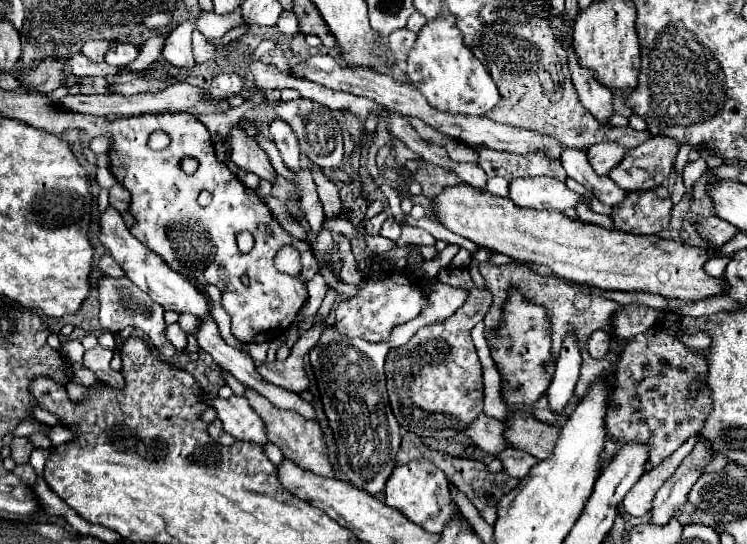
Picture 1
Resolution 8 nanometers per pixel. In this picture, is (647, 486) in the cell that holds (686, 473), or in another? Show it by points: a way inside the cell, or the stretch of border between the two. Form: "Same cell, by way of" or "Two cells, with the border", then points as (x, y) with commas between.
Two cells, with the border (649, 513), (657, 490), (675, 473), (679, 464), (691, 453), (691, 450), (693, 450), (697, 443), (697, 437)

